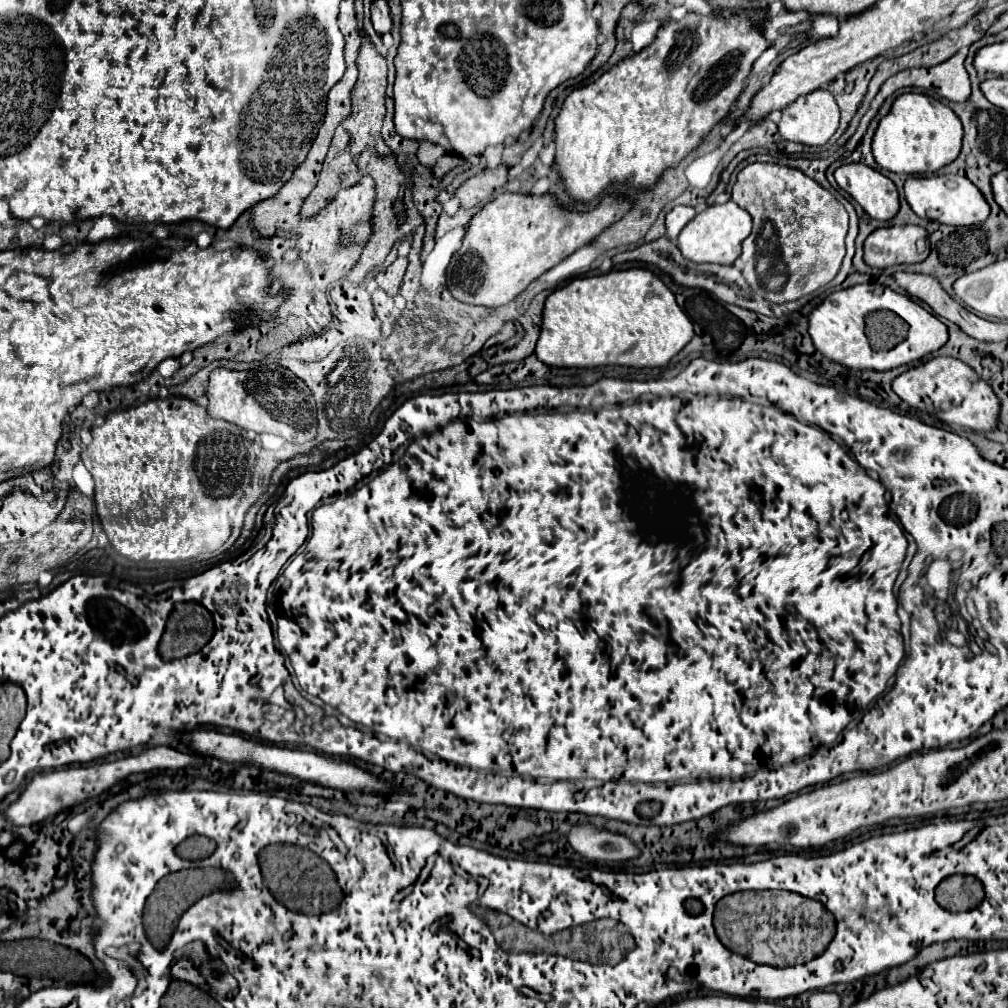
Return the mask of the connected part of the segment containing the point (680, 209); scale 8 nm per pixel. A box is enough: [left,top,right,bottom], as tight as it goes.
[666,206,696,242]

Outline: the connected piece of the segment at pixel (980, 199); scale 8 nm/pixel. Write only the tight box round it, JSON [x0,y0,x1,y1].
[904,174,990,226]

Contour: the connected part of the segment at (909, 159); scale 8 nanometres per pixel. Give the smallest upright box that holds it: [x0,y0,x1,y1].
[872,94,962,174]

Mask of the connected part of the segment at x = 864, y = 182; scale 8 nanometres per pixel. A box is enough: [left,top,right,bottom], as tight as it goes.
[834,162,898,220]

